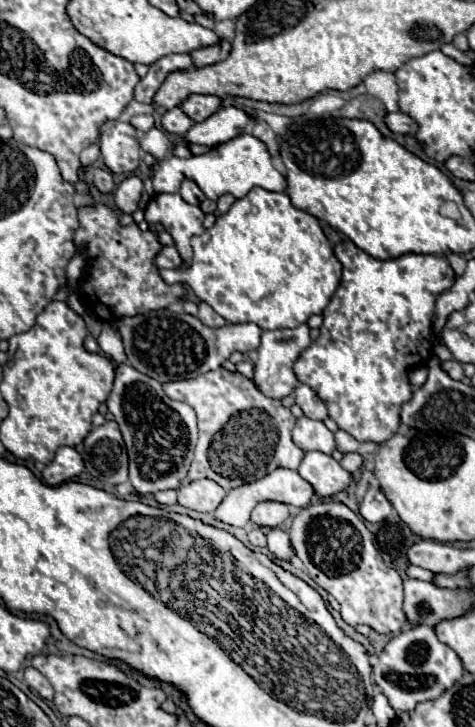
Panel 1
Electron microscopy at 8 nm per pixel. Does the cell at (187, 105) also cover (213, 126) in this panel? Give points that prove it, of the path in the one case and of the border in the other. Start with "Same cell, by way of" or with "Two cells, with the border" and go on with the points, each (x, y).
Two cells, with the border (194, 123), (205, 121), (208, 117), (212, 116), (212, 113), (218, 111), (218, 109), (221, 106)

